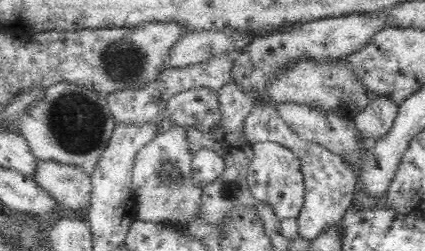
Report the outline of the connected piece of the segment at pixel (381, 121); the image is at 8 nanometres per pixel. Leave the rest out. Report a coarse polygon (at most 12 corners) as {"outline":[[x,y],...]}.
{"outline":[[372,95],[362,113],[354,115],[359,133],[370,142],[386,135],[399,104]]}

